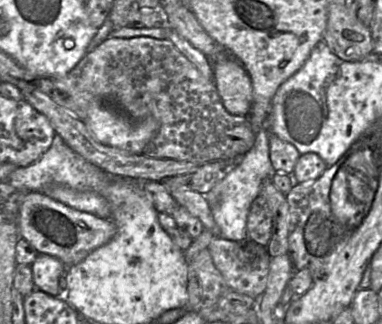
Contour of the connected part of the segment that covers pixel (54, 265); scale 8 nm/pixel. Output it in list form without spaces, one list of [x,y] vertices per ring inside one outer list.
[[[40,253],[31,268],[35,288],[57,297],[60,293],[59,278],[67,265],[54,256]]]

